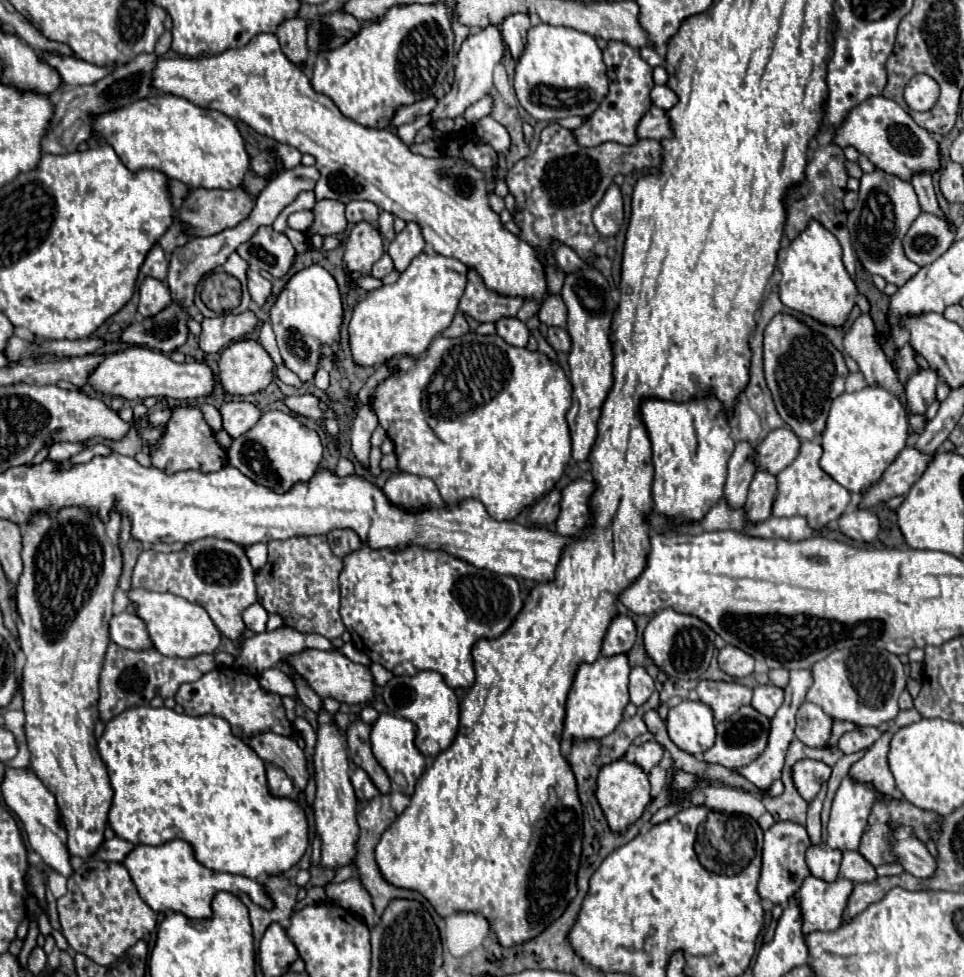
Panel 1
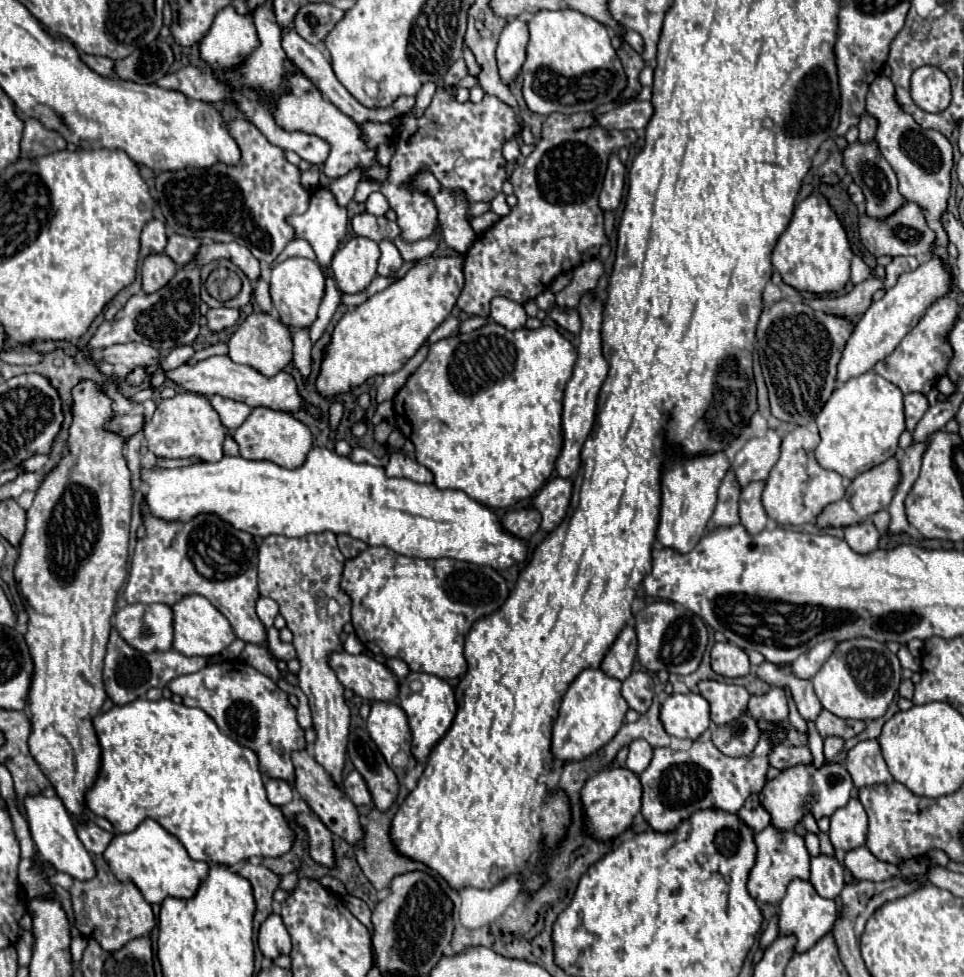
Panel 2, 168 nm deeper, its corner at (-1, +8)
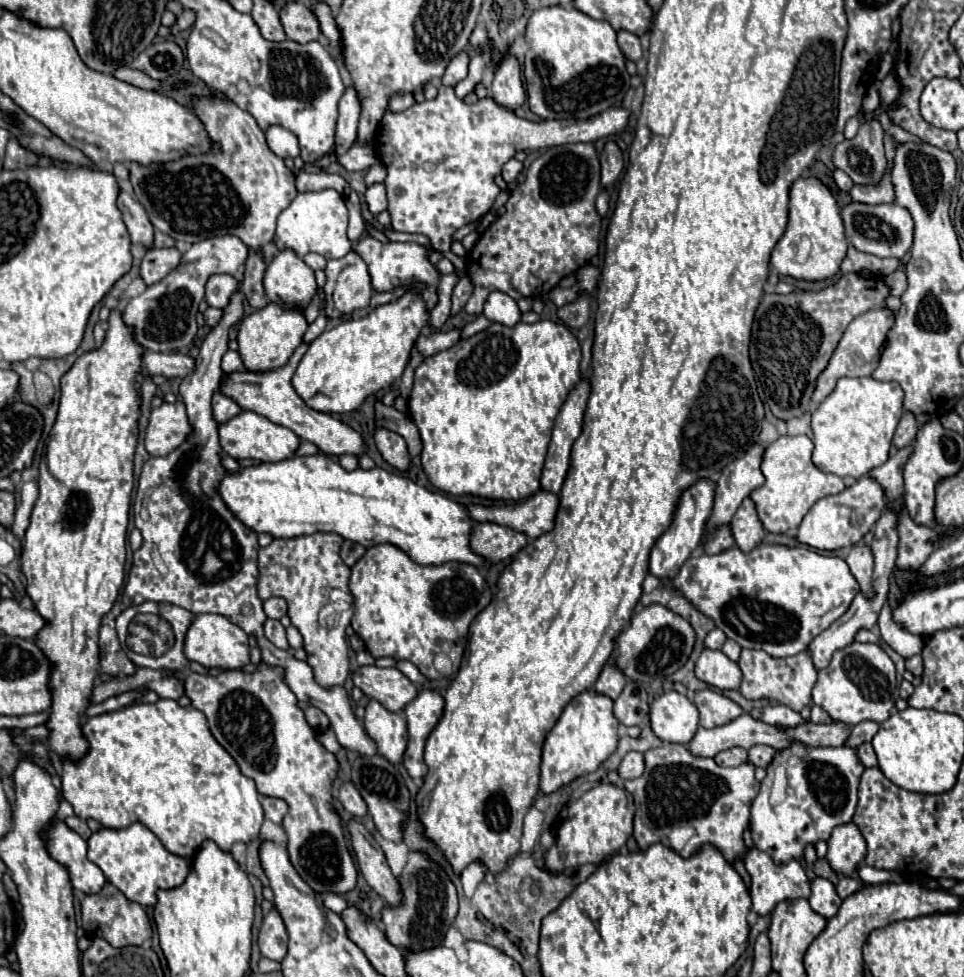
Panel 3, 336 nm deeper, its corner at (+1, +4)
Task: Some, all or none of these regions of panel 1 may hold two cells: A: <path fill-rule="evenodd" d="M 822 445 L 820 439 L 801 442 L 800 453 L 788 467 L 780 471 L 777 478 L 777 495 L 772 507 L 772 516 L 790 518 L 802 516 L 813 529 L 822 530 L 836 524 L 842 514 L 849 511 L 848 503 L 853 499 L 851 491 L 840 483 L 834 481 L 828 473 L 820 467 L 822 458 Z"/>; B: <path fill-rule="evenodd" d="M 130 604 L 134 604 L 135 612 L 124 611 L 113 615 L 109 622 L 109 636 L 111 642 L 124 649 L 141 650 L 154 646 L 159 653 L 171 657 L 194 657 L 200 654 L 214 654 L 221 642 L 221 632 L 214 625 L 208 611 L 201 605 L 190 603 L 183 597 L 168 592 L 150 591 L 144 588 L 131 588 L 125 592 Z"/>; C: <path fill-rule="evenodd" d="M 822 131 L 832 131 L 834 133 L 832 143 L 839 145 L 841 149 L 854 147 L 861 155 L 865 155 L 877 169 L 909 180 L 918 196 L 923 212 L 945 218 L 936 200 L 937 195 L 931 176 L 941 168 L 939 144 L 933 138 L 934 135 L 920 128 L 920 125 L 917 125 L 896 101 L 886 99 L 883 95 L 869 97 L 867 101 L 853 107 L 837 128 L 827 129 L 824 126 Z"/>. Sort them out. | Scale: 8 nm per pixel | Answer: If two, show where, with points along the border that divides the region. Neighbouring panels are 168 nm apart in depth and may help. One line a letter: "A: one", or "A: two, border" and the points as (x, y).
A: one
B: two, border (134, 612), (145, 624), (151, 645)
C: two, border (930, 174), (925, 170), (919, 170), (909, 180)

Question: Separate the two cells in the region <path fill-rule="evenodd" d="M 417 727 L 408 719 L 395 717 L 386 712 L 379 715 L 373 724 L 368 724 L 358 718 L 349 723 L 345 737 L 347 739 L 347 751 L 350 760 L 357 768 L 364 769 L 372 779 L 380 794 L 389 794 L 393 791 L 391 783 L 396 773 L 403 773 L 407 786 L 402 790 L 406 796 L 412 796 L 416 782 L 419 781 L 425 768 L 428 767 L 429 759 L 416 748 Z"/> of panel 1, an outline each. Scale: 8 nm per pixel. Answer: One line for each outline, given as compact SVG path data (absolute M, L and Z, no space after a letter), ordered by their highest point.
M386 712L372 724L370 735L370 744L374 757L385 769L385 773L392 780L396 773L403 773L407 782L407 786L402 790L406 796L412 796L415 790L416 782L419 781L425 768L428 767L429 759L425 757L420 750L416 748L417 727L408 719L395 717L395 715Z
M361 718L349 723L345 732L348 755L357 768L368 773L380 794L389 794L393 786L385 769L374 757L370 744L371 731L372 724L365 723Z

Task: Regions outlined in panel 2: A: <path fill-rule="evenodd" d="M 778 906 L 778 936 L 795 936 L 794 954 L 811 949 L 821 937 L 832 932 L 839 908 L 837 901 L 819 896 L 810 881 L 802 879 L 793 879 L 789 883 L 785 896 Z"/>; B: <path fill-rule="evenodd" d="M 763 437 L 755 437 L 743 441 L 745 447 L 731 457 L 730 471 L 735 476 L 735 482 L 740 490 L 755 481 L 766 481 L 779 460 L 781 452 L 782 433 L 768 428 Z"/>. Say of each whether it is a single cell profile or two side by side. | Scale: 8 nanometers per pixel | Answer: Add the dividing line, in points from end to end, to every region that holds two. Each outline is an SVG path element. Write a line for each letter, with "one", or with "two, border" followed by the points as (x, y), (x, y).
A: one
B: one

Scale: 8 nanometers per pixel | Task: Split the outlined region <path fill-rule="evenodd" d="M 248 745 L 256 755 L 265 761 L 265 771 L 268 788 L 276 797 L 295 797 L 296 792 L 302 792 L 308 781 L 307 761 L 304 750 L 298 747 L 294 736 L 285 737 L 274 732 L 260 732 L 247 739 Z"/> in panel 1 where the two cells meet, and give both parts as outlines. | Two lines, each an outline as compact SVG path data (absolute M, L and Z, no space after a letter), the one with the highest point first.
M260 732L247 739L256 755L265 761L281 767L294 782L296 791L302 792L308 781L307 761L304 750L298 747L294 736L285 737L274 732Z
M272 763L265 764L268 788L272 795L276 797L295 797L296 788L292 779L283 771L281 767L277 767Z

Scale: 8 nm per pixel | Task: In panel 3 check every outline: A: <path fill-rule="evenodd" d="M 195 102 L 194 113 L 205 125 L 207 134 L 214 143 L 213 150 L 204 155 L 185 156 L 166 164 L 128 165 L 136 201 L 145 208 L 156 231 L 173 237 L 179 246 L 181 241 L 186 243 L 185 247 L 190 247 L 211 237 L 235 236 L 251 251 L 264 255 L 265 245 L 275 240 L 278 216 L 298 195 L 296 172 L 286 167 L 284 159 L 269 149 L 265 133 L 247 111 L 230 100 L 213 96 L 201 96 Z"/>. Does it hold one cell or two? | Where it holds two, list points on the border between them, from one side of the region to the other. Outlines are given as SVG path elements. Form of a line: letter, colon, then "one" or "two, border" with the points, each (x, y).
A: one

